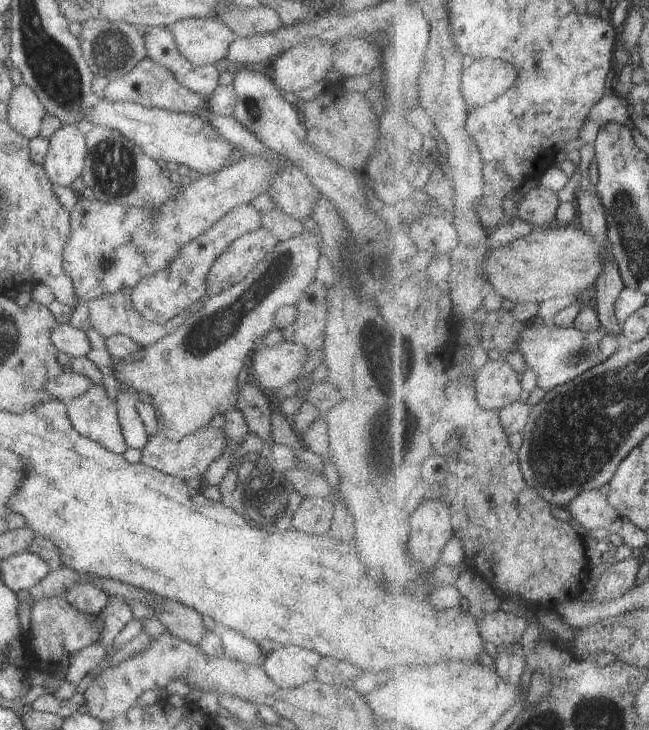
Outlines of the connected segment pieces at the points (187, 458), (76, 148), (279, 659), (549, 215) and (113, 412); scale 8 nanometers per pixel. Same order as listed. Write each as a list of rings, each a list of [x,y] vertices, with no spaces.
[[[159,427],[159,431],[150,440],[147,440],[146,446],[141,450],[140,463],[183,480],[200,478],[200,476],[204,477],[213,462],[216,462],[224,452],[230,450],[228,442],[230,440],[224,436],[223,429],[202,429],[180,438],[180,440],[174,440],[168,428]]]
[[[74,124],[62,125],[48,140],[48,152],[43,162],[46,176],[52,184],[70,187],[74,180],[81,178],[86,160],[86,140],[83,128]]]
[[[284,645],[266,653],[262,667],[276,686],[290,690],[315,679],[316,668],[320,664],[318,660],[320,656],[312,650]]]
[[[537,184],[525,195],[517,212],[522,220],[534,224],[534,226],[548,226],[558,218],[558,210],[562,206],[557,192],[546,186]]]
[[[93,384],[86,394],[65,405],[68,418],[78,434],[101,444],[106,450],[123,454],[127,446],[118,420],[118,410],[101,386]]]

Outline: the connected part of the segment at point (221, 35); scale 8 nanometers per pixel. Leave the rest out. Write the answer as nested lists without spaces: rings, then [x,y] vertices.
[[[189,18],[172,24],[170,34],[174,36],[176,48],[194,66],[215,65],[225,62],[230,44],[236,36],[227,24],[214,18]]]

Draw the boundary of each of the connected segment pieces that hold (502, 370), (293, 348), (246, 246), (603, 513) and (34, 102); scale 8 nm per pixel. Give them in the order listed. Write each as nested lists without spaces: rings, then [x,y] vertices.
[[[492,360],[478,372],[478,402],[482,408],[501,412],[503,408],[522,400],[522,378],[516,368],[506,360]]]
[[[280,341],[273,346],[261,346],[249,359],[250,379],[266,394],[273,394],[286,384],[294,383],[308,356],[304,346]]]
[[[262,227],[239,236],[214,261],[208,273],[209,294],[218,294],[242,282],[246,275],[278,244],[278,237]]]
[[[600,489],[582,492],[569,508],[572,508],[572,517],[590,530],[609,528],[620,517],[619,512],[610,504],[609,497],[602,494]]]
[[[24,83],[14,87],[8,103],[8,122],[18,134],[28,140],[38,137],[42,128],[44,107],[34,91]]]

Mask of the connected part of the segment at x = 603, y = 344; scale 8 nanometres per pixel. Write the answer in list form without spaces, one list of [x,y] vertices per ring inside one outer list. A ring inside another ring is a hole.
[[[545,321],[541,326],[528,323],[528,328],[522,332],[520,346],[514,352],[522,355],[528,368],[538,372],[540,387],[545,391],[551,391],[577,379],[595,366],[605,363],[620,348],[620,337],[604,329],[582,332],[576,327],[566,328],[556,325],[553,321]]]

